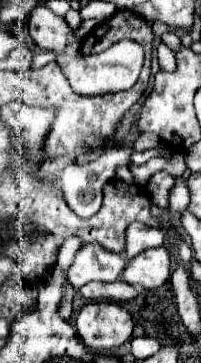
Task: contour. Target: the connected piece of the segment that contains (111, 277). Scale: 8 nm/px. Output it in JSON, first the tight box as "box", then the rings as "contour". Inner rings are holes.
{"box":[68,244,126,288],"contour":[[[84,244],[76,254],[72,268],[68,270],[68,280],[74,288],[82,288],[90,280],[114,282],[124,268],[126,262],[120,254],[108,252],[96,244]]]}

